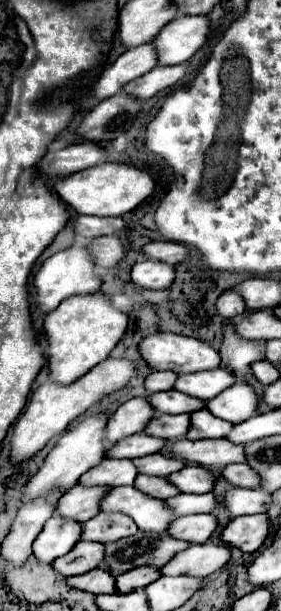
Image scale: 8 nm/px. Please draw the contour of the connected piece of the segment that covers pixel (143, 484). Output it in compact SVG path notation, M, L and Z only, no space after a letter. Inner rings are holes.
M137 475L133 487L139 489L141 493L149 495L149 497L155 497L155 499L167 499L167 497L171 497L171 495L177 495L175 487L171 487L171 483L167 483L165 477Z

